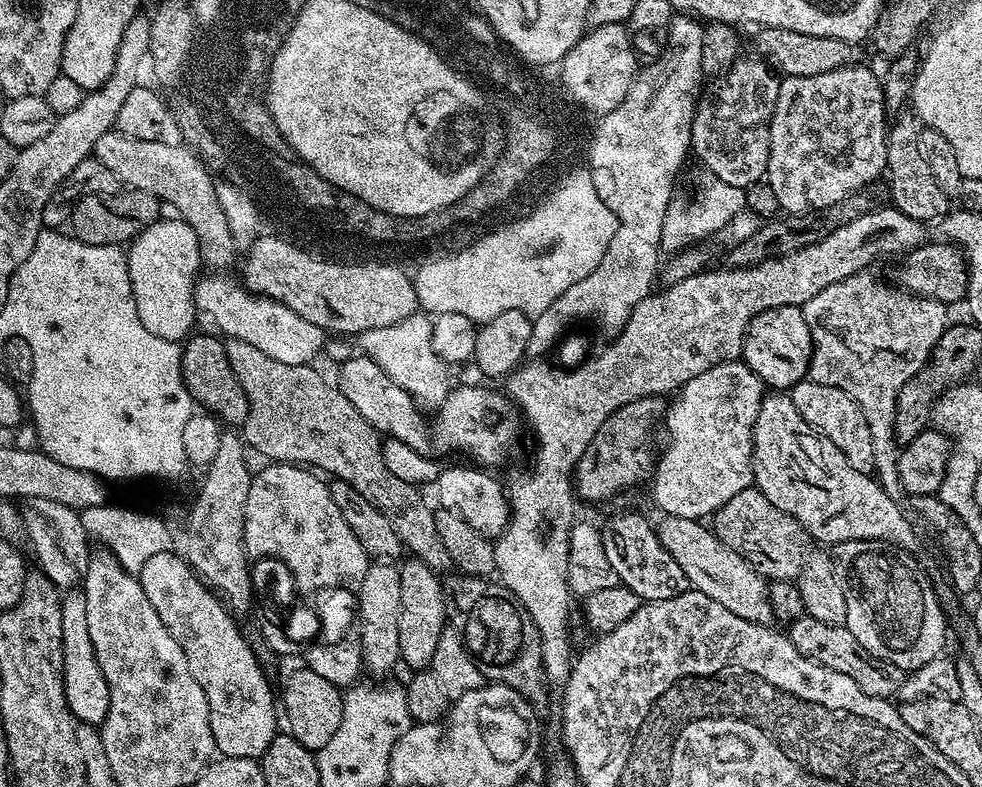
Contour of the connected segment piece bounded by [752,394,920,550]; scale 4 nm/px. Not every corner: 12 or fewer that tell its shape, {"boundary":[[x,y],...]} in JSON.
{"boundary":[[768,394],[754,486],[813,541],[920,544],[879,480]]}

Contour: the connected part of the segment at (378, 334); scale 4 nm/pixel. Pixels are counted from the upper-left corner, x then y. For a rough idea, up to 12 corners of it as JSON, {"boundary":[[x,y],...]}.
{"boundary":[[413,314],[358,341],[417,405],[448,397],[432,320]]}

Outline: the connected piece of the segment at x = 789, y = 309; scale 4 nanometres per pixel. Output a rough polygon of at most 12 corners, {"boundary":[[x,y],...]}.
{"boundary":[[799,305],[756,315],[741,359],[769,389],[805,379],[812,335]]}

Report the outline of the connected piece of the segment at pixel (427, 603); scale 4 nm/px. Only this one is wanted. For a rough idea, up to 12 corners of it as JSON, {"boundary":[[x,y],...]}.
{"boundary":[[426,562],[399,565],[398,650],[431,669],[446,626],[446,588]]}

